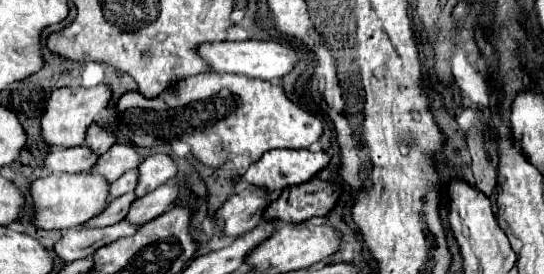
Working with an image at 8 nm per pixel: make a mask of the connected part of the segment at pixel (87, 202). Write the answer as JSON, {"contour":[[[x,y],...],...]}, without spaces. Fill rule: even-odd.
{"contour":[[[61,173],[37,179],[31,185],[31,197],[35,201],[35,225],[41,229],[71,229],[87,223],[89,219],[101,215],[111,203],[109,183],[97,173]]]}

